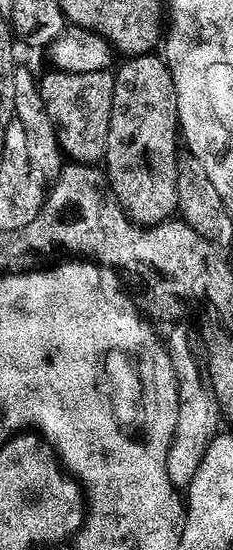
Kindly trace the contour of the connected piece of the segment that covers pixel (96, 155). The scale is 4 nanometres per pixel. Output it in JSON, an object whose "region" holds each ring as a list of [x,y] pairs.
{"region":[[[49,68],[45,77],[39,78],[38,84],[44,110],[56,124],[60,146],[65,154],[68,153],[75,162],[96,163],[101,160],[106,151],[106,135],[110,135],[110,115],[112,114],[112,100],[114,99],[114,76],[109,70],[85,71],[74,74],[70,71]]]}

